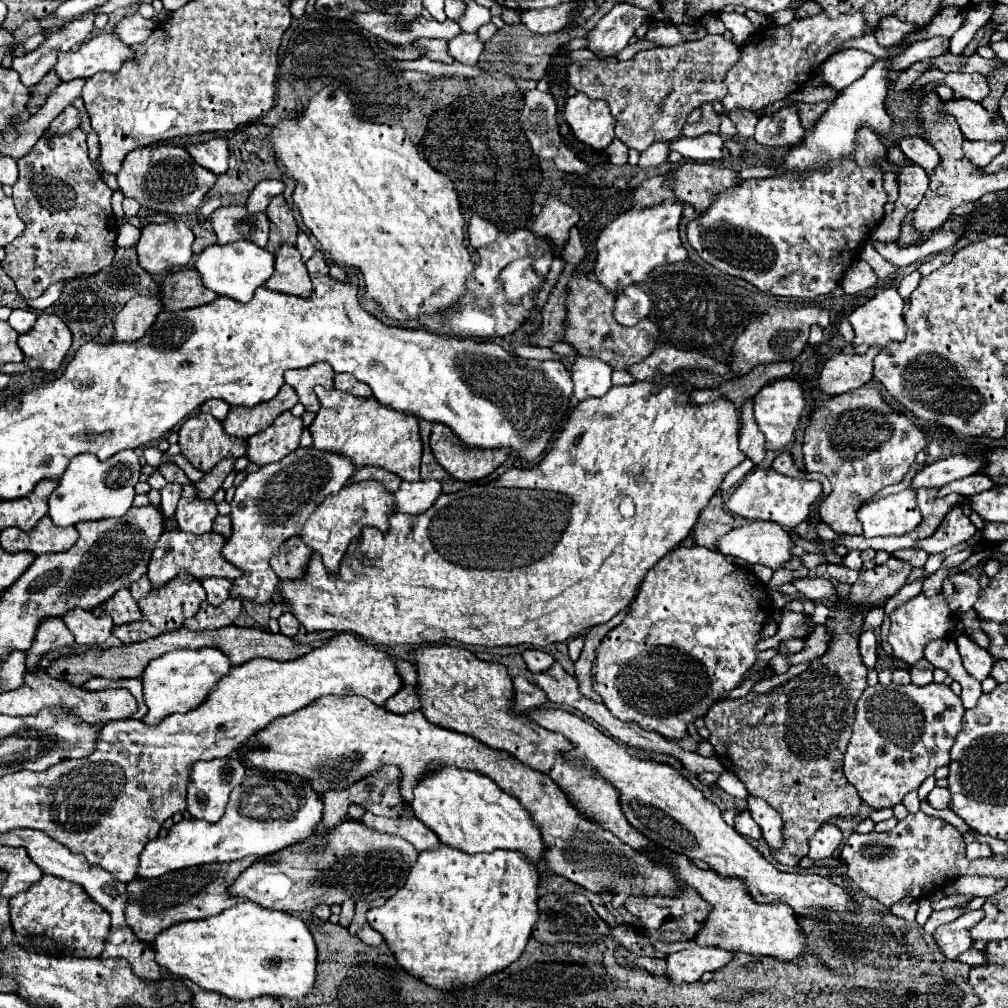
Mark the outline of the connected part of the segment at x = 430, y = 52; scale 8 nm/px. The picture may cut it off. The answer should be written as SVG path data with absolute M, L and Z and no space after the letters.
M420 38L414 42L416 48L422 48L424 50L424 56L428 56L430 60L438 60L438 62L444 62L444 64L452 64L452 56L448 54L448 42L444 40L428 40L428 38Z

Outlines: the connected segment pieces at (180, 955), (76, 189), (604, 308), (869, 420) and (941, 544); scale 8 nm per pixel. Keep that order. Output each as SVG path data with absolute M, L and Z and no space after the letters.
M250 900L240 902L206 920L190 920L170 926L154 940L154 952L156 962L168 972L190 978L200 988L224 994L232 1000L252 1000L256 996L306 998L314 990L316 982L318 950L306 922L288 912L274 912L262 908Z
M76 128L70 134L52 136L48 130L38 144L18 160L18 182L14 184L14 204L18 216L26 222L26 230L14 242L6 246L6 258L2 260L4 272L16 282L16 288L24 300L34 300L46 292L48 286L66 282L76 276L98 274L114 260L114 240L118 234L118 222L110 208L112 190L89 158L86 134Z
M574 274L568 286L568 328L564 342L572 344L580 356L596 356L614 370L626 370L660 348L660 332L650 318L642 318L632 328L620 326L612 318L614 300L614 294L608 294L596 280L584 280Z
M858 388L834 396L814 410L804 434L802 452L806 472L820 472L832 484L832 492L818 508L822 522L840 534L862 534L856 510L882 488L902 482L916 454L926 444L924 432L906 416L894 412L874 388Z
M956 504L944 518L944 522L938 526L938 530L920 542L916 542L916 548L926 550L928 554L944 552L964 540L970 540L976 534L976 526L970 522L970 518L964 514L962 506Z

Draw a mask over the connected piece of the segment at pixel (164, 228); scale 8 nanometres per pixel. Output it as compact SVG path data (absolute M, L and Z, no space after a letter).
M184 222L146 224L136 244L138 264L152 276L186 268L192 258L194 234Z

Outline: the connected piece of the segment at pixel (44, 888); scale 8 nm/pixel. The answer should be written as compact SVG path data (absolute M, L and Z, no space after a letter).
M44 874L36 886L30 886L10 900L10 920L16 940L26 936L38 938L34 944L38 952L54 954L54 948L58 946L80 958L98 958L110 930L110 914L98 902L92 902L82 886L52 874Z

